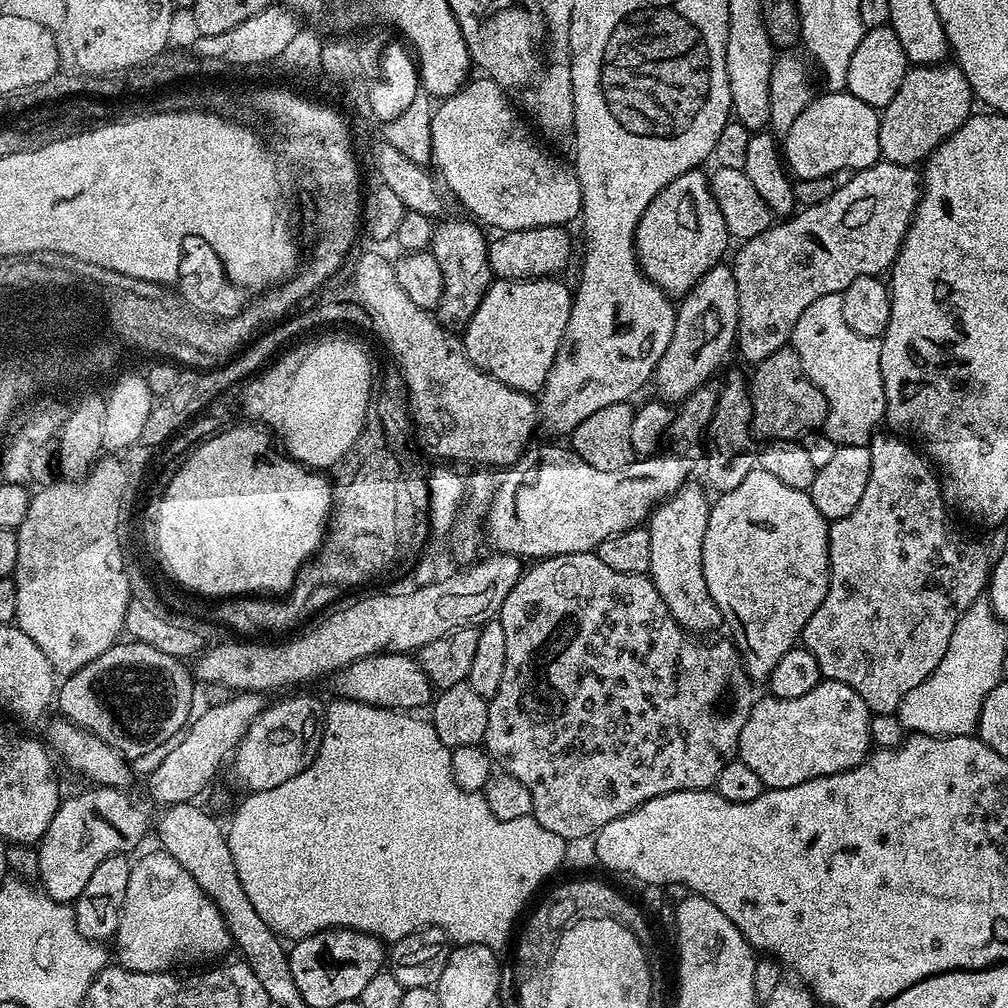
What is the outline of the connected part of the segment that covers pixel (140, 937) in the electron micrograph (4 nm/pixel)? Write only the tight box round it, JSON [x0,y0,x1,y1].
[114,850,233,972]

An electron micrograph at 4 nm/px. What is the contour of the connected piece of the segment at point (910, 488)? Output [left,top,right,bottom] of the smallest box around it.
[802,434,990,714]

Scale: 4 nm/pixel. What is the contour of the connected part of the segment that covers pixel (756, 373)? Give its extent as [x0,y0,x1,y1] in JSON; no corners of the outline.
[750,346,828,441]

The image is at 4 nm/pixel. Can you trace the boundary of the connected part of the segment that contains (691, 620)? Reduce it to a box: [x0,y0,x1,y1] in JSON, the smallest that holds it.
[646,482,722,634]

